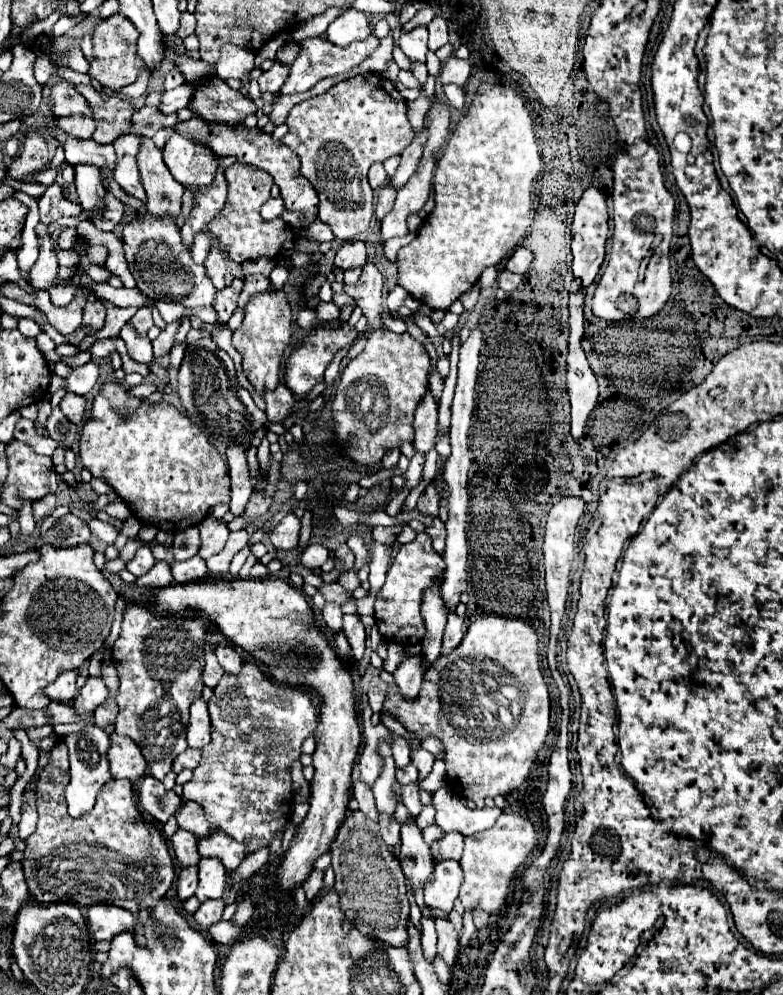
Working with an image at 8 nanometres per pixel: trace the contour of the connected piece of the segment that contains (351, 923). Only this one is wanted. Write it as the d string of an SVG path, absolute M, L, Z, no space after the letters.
M349 810L347 818L341 822L339 832L331 844L331 866L335 870L335 892L339 894L339 904L341 912L345 914L347 920L343 920L343 930L349 932L353 928L359 928L361 934L375 942L383 942L387 946L407 946L407 918L409 918L409 900L407 900L407 886L405 886L405 876L399 866L399 858L383 842L383 836L379 834L379 826L369 820L361 810Z

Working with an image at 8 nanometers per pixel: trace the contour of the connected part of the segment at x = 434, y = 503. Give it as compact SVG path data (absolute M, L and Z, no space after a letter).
M427 486L423 490L423 494L419 496L419 502L417 502L417 510L423 516L431 516L431 518L437 516L437 510L439 510L439 492L435 490L435 486Z

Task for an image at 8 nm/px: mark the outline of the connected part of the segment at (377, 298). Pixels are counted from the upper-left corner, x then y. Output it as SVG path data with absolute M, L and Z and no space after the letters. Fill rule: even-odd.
M375 262L363 266L363 274L355 286L343 286L349 296L355 298L357 306L361 306L367 328L379 330L381 326L381 312L383 312L383 276L377 270Z

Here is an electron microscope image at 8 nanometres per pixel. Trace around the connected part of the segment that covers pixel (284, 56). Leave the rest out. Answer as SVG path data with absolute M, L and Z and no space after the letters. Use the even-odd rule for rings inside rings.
M289 42L289 44L283 44L281 48L279 48L279 52L277 52L277 60L281 60L281 62L293 62L295 60L295 54L299 54L299 42Z

